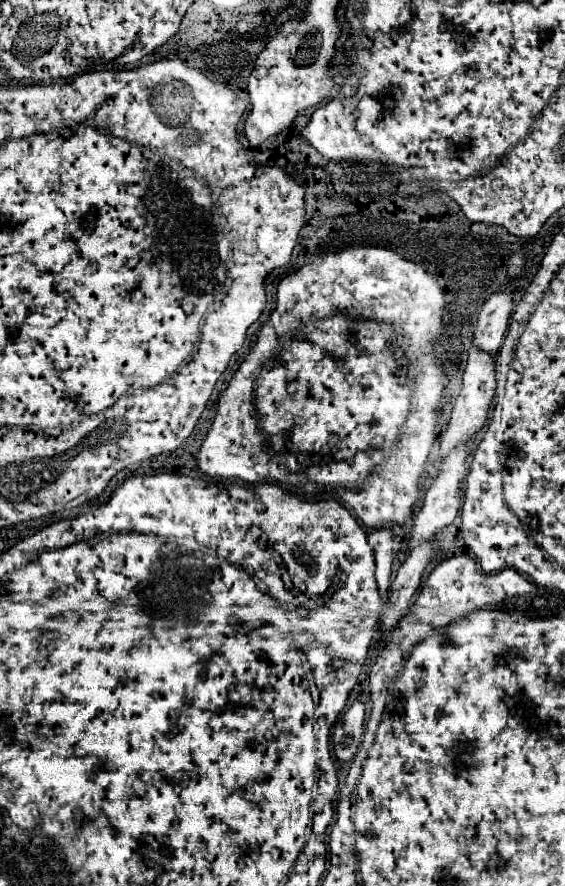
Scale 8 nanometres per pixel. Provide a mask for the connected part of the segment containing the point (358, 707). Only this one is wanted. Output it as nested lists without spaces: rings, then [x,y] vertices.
[[[355,701],[351,709],[341,717],[341,721],[333,727],[333,753],[339,761],[351,761],[361,745],[363,737],[363,719],[365,705]]]

